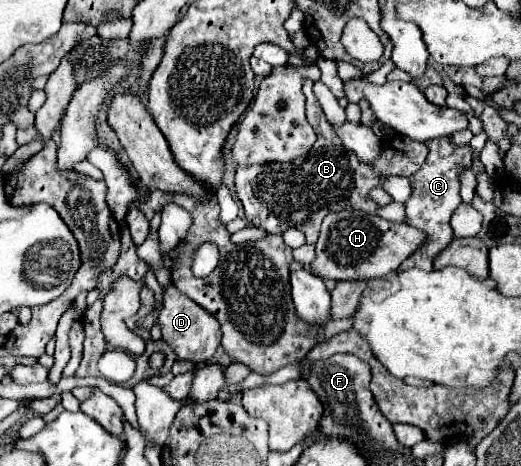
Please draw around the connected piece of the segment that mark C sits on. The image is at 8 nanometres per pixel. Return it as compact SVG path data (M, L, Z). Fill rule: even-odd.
M449 136L445 138L433 138L425 142L429 148L427 160L419 172L409 176L413 194L405 204L405 224L421 230L425 234L425 242L401 264L401 270L407 270L411 266L417 266L421 270L433 270L433 258L453 240L453 230L449 226L449 218L461 204L459 196L459 176L463 170L471 168L471 146L455 146Z

